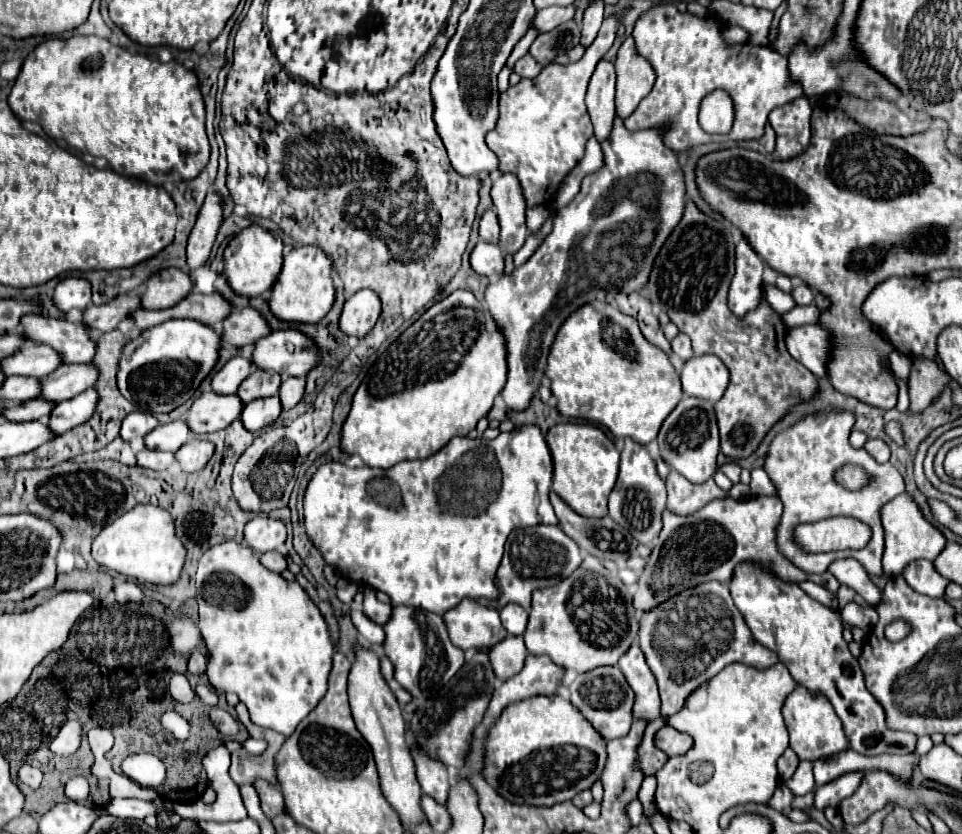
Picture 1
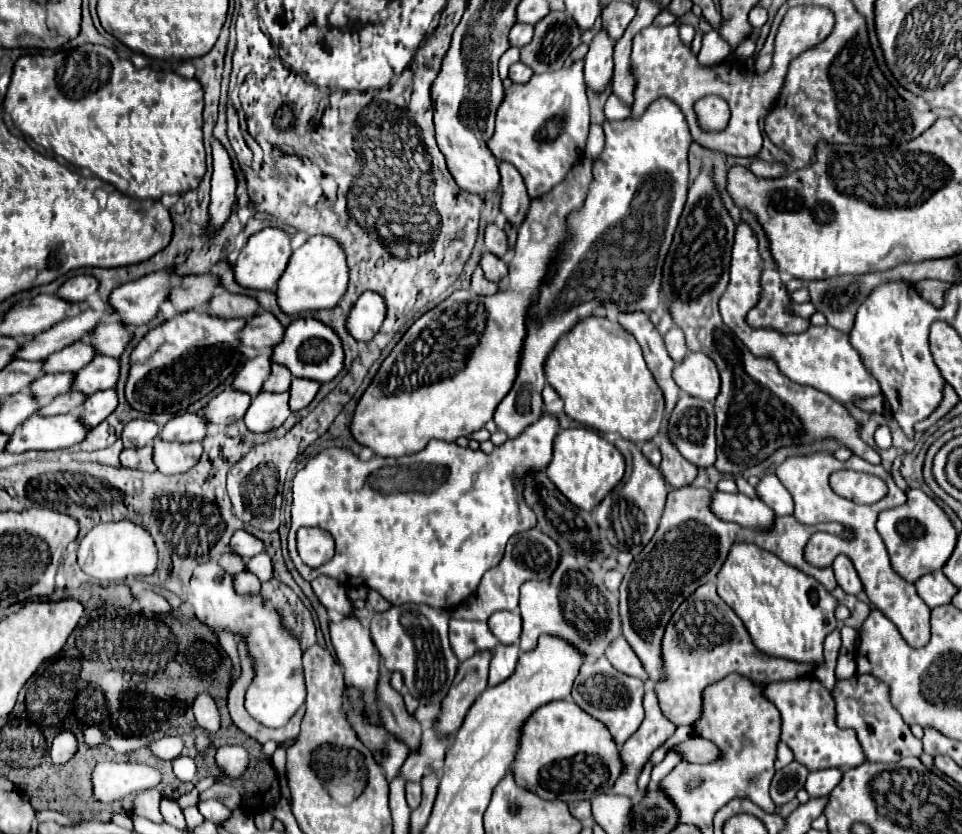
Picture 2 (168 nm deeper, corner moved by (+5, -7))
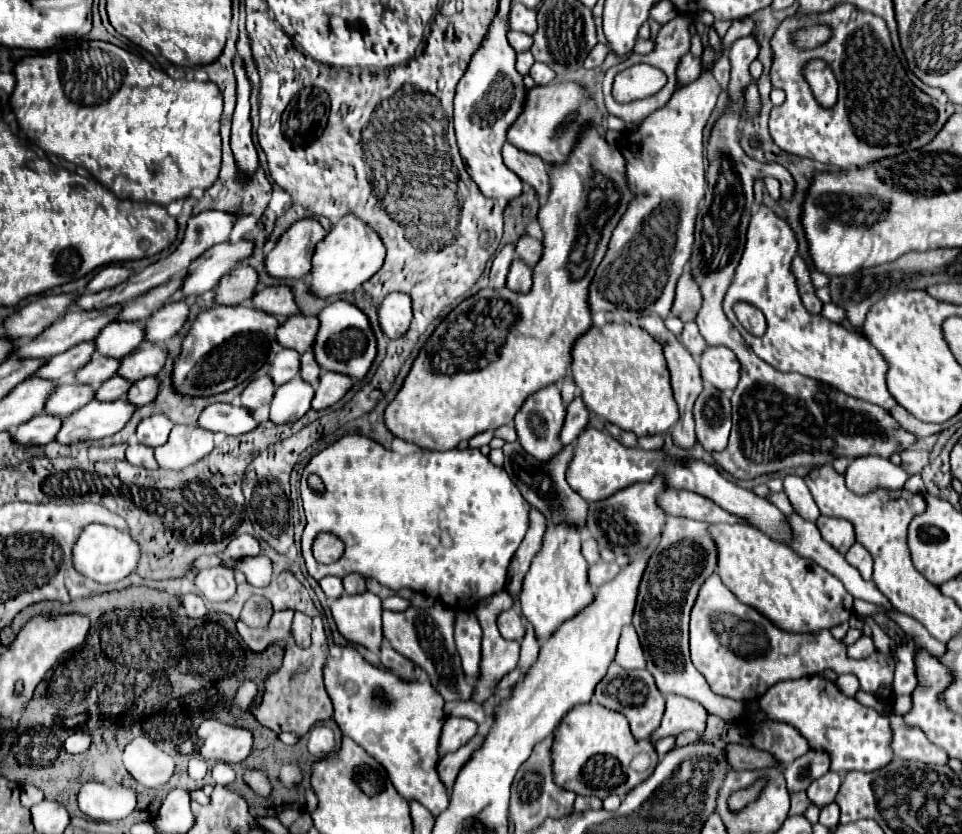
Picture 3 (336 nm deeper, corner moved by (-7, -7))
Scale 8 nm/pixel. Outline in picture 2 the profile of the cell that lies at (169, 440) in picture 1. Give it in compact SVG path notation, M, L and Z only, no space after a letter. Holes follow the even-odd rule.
M196 414L174 416L162 430L160 438L168 442L196 442L206 436L206 420Z

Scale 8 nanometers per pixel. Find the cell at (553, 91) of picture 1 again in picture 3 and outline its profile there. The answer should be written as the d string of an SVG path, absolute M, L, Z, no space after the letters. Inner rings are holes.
M562 82L562 84L548 84L548 86L536 86L528 90L526 104L518 120L508 130L508 142L514 144L520 150L526 150L530 154L538 154L544 162L564 162L568 154L572 152L576 138L580 134L582 124L604 122L598 108L588 102L588 96L584 88L576 82Z

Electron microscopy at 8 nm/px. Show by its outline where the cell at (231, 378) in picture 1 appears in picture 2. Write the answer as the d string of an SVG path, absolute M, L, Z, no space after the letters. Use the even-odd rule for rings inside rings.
M264 352L262 356L256 356L254 360L248 360L242 370L238 370L238 374L234 376L232 388L234 390L244 390L250 396L256 396L260 392L262 382L266 380L266 376L270 374L270 352Z

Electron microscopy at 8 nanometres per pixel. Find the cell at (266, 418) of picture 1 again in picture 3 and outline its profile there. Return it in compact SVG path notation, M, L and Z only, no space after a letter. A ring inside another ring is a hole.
M294 378L292 382L278 386L270 406L270 420L274 424L288 424L300 420L310 410L312 394L314 388L302 378Z

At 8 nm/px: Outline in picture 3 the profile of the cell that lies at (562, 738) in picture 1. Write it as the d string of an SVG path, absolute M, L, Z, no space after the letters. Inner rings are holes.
M596 702L576 706L570 714L566 714L554 734L554 780L564 790L572 790L580 796L626 796L632 788L644 782L658 764L654 744L650 740L636 740L624 714L612 712Z

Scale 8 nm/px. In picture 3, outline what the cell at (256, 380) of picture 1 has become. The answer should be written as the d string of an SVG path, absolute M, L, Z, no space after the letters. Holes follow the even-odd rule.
M308 350L306 354L302 354L302 370L300 370L300 378L304 378L306 382L310 382L312 386L316 386L318 378L320 378L320 364L316 362L312 350Z

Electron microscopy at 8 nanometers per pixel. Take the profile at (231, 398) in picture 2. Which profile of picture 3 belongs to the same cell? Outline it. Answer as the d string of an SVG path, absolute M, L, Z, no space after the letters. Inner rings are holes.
M260 376L260 378L252 380L244 388L240 400L242 400L244 408L248 408L248 410L254 412L254 410L270 404L272 394L274 394L274 382L272 382L272 378L270 376Z

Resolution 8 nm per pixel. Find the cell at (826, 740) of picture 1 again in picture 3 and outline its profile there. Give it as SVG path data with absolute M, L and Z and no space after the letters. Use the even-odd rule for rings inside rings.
M804 676L798 680L778 682L764 696L760 696L758 704L770 720L790 722L804 738L808 738L812 748L824 748L832 756L832 772L872 772L880 770L894 758L888 718L862 706L854 698L844 696L834 682L822 676Z

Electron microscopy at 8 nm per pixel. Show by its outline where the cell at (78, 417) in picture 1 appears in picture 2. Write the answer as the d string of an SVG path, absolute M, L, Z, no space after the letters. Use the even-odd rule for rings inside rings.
M102 390L102 392L90 394L88 402L84 402L78 418L80 418L80 422L84 422L84 426L88 426L88 430L92 430L116 408L116 402L118 400L116 400L114 390Z

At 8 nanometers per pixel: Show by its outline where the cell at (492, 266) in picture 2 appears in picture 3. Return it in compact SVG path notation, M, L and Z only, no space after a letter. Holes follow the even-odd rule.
M516 258L512 262L506 286L514 292L524 292L526 294L532 288L532 268L526 266L524 262L520 262L520 258Z

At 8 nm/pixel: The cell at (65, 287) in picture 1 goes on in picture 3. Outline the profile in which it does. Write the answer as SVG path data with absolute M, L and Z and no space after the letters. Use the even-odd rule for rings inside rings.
M106 266L102 268L86 286L86 292L100 292L112 286L118 286L120 282L128 280L132 276L132 270L126 266Z

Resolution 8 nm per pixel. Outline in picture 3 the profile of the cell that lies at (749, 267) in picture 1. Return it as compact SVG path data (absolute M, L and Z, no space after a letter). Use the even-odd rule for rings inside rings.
M760 204L750 218L746 248L734 272L734 280L724 294L722 308L726 318L736 326L746 344L776 370L798 372L816 378L854 398L878 404L890 412L896 406L896 400L892 394L888 394L886 388L888 364L884 362L884 356L872 344L868 344L864 334L830 322L824 316L814 316L804 308L798 294L796 276L792 274L792 258L796 252L798 240L788 222L776 216L768 206ZM736 300L744 300L764 312L767 330L762 338L756 338L742 328L732 312L732 304Z

